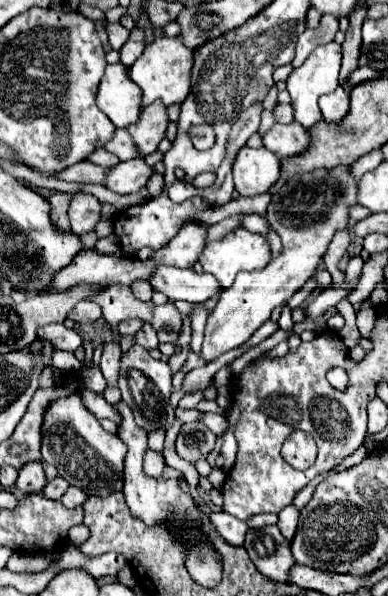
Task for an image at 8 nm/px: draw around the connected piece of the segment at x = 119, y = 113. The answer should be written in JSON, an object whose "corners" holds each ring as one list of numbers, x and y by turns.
{"corners":[[121,62,107,64,105,76,99,84,97,106,117,128,127,128,127,124,135,124,135,120,139,120,141,88,127,78]]}

